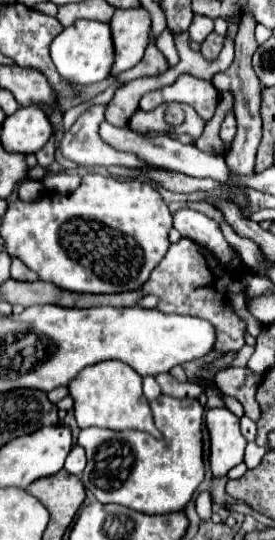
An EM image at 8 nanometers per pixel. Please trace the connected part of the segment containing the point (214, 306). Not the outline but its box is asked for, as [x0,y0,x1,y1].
[144,238,244,352]

